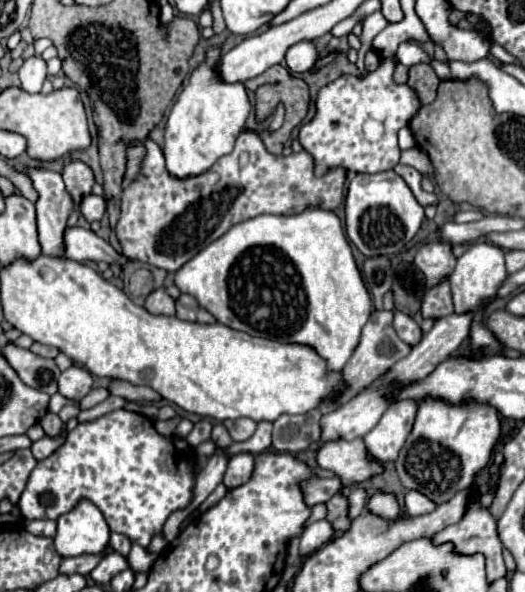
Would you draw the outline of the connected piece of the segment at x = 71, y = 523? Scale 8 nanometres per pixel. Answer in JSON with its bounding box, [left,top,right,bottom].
[54,501,108,557]

